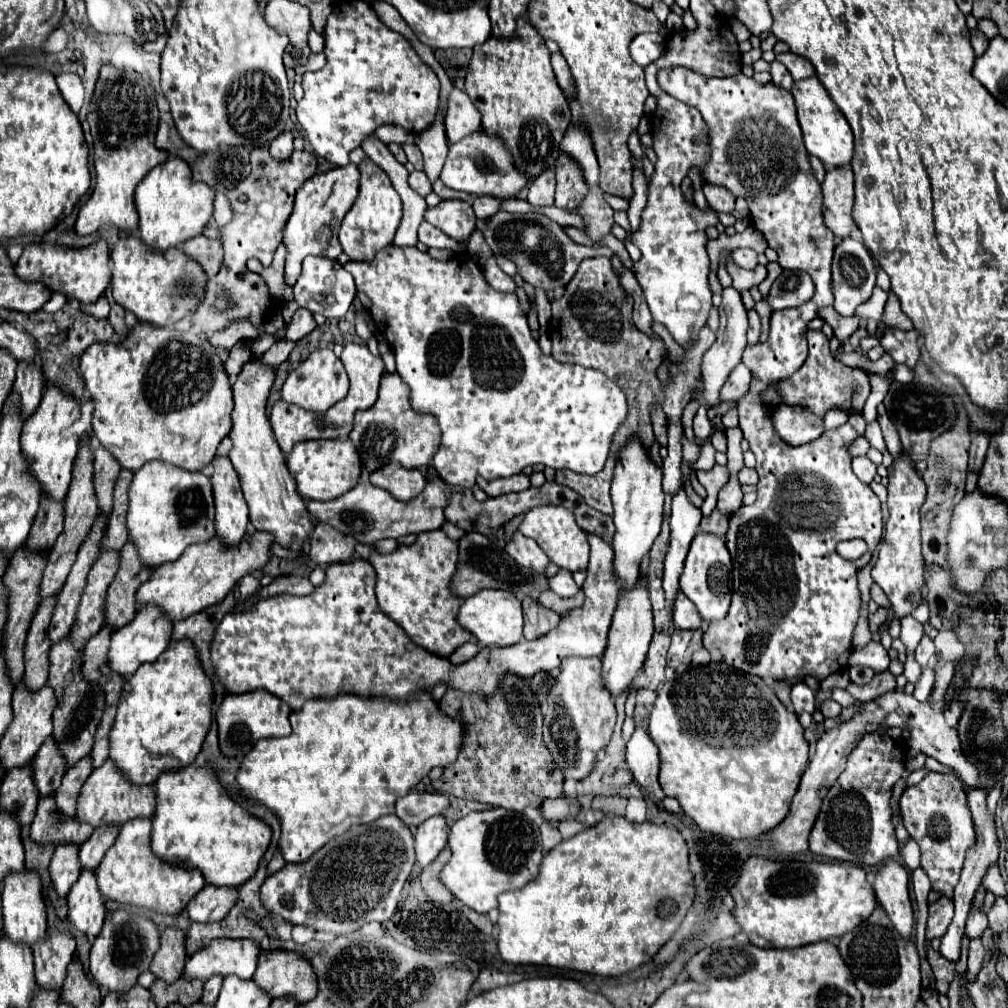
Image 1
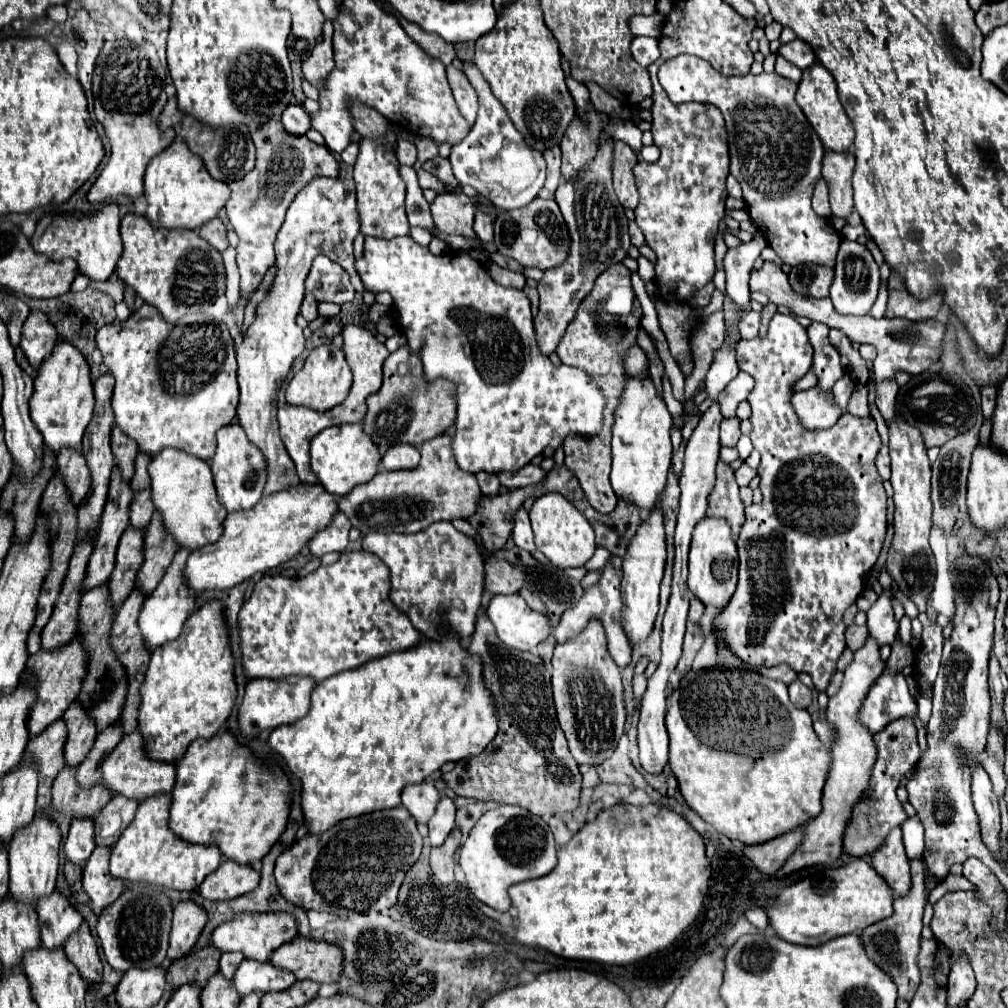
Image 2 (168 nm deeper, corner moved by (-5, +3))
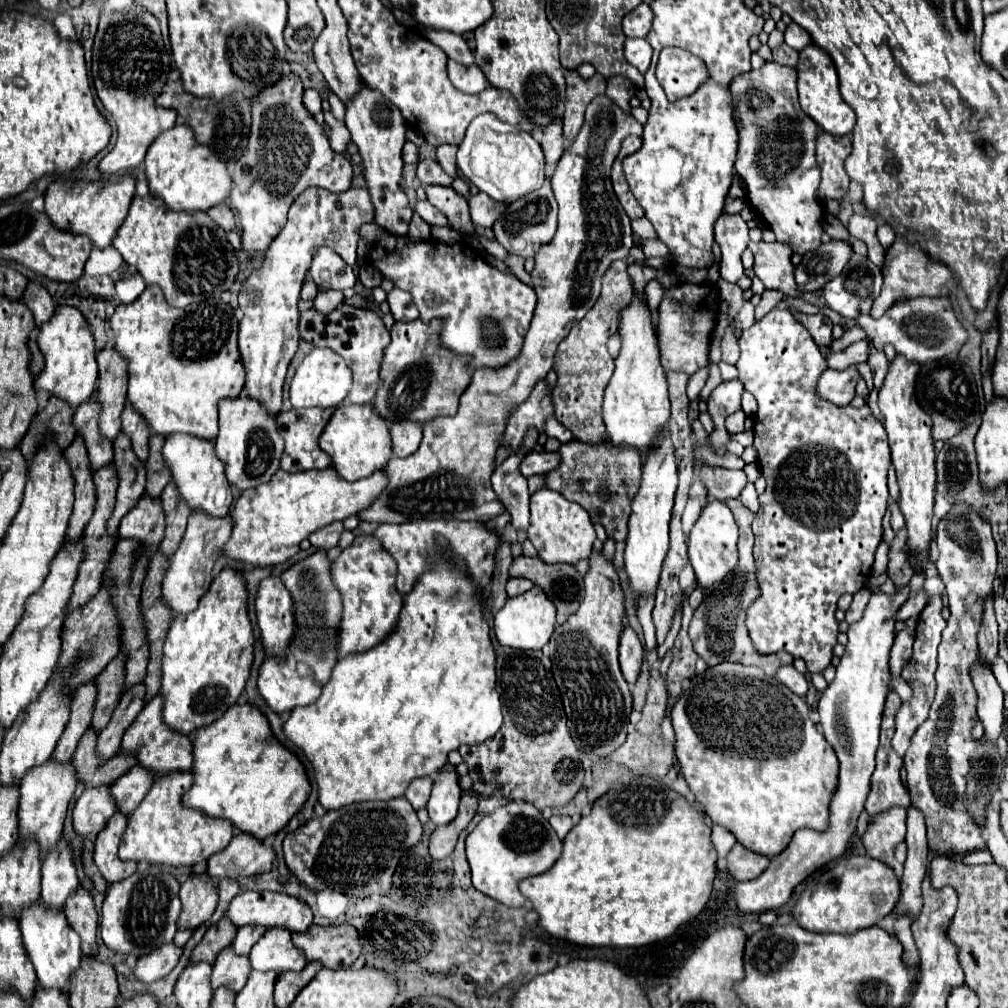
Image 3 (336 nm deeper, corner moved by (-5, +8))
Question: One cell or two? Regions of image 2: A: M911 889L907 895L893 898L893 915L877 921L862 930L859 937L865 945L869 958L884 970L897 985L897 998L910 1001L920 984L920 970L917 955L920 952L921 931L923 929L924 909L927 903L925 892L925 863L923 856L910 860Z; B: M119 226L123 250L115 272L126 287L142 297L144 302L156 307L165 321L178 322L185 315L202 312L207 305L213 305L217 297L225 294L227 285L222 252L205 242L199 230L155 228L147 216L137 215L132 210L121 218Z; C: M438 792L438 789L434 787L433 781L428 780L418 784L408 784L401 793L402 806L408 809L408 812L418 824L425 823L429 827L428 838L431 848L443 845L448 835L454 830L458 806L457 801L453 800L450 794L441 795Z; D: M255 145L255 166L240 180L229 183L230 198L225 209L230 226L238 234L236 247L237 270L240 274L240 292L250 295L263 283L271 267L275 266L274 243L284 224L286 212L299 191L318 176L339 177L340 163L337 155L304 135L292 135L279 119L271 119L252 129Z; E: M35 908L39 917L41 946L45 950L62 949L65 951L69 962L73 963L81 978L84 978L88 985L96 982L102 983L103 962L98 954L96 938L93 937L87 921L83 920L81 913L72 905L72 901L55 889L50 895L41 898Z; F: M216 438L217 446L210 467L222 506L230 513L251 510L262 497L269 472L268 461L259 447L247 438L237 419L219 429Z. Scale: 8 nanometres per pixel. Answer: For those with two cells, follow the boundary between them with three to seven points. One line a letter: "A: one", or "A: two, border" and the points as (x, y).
A: one
B: one
C: two, border (442, 795), (435, 805), (434, 812), (427, 821), (427, 824)
D: one
E: two, border (83, 920), (79, 927), (67, 938), (62, 949)
F: one

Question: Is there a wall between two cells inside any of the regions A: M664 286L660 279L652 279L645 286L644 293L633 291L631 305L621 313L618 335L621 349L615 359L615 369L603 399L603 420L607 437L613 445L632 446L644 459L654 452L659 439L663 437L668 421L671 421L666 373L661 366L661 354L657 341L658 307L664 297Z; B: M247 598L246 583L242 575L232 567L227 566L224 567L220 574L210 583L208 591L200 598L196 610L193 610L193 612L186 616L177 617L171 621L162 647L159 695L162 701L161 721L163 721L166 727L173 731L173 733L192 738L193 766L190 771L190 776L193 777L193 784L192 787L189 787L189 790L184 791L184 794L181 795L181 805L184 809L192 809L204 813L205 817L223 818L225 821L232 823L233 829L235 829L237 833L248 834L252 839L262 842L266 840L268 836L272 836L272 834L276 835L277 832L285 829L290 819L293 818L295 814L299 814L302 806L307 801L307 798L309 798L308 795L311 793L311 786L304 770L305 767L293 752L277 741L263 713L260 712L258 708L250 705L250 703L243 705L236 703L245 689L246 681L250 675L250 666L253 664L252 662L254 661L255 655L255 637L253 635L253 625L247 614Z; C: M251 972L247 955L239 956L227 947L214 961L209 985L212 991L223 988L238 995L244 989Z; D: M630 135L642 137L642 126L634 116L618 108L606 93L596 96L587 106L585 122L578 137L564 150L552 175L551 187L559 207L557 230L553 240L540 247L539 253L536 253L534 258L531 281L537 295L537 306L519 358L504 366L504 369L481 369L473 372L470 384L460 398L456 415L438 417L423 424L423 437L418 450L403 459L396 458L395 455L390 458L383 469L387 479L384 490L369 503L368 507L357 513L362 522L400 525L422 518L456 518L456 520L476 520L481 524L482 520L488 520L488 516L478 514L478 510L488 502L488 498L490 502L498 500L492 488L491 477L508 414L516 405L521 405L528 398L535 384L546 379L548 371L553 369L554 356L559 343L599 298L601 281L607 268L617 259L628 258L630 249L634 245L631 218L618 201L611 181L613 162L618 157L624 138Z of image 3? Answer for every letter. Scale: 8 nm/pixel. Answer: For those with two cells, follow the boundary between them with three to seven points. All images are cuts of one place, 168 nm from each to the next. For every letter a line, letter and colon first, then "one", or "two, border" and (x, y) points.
A: two, border (643, 293), (649, 315), (656, 336)
B: two, border (235, 703), (210, 724), (200, 727), (192, 737)
C: one
D: one

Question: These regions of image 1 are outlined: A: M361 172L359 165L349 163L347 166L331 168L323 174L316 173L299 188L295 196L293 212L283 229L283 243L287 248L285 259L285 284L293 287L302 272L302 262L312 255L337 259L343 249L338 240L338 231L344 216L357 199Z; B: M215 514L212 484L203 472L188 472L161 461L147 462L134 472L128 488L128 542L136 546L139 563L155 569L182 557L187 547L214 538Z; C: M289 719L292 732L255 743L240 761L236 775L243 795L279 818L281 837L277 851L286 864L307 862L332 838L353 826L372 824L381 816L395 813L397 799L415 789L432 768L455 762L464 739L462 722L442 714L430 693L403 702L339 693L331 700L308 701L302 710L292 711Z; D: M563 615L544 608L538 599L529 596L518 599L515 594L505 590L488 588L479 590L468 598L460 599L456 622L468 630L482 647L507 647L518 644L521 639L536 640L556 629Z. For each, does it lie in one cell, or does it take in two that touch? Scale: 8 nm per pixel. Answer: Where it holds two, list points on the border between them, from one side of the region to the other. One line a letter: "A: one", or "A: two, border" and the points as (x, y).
A: one
B: one
C: one
D: two, border (521, 600), (523, 619), (524, 638)

